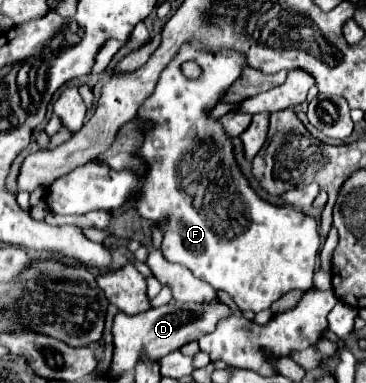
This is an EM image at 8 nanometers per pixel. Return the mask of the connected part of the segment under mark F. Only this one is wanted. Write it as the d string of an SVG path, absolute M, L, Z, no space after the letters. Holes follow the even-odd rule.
M193 40L185 42L171 64L161 72L155 92L139 108L135 122L143 132L143 142L137 150L137 156L147 162L145 172L133 170L107 170L93 162L65 174L49 186L47 206L57 214L85 214L91 210L115 212L135 196L135 210L145 220L165 222L161 252L169 262L183 264L197 278L213 286L215 290L227 292L239 310L261 312L271 308L289 290L309 290L313 284L313 270L317 264L317 254L321 238L317 232L317 220L311 214L305 214L299 208L273 206L261 200L251 188L233 156L233 140L223 130L223 126L209 116L227 88L241 76L241 70L247 66L247 60L237 50L207 50L203 42ZM183 62L197 62L201 66L201 76L197 80L187 80L181 74Z

